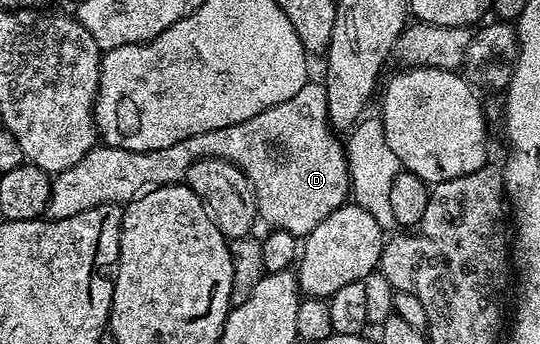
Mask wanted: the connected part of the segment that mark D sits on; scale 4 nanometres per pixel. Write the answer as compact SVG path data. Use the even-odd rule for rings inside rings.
M308 82L293 98L255 114L253 118L247 118L237 125L195 134L186 140L175 142L173 146L167 146L166 149L132 152L108 146L93 148L83 154L83 158L79 158L75 166L52 177L47 216L51 220L62 220L75 214L83 214L83 210L91 210L100 204L130 204L143 194L151 194L151 190L182 183L187 170L196 160L214 156L229 160L236 168L243 170L249 185L253 187L258 217L262 221L266 220L270 229L287 230L298 238L304 238L311 230L315 230L315 226L319 226L319 222L323 222L323 218L339 210L339 206L343 206L351 196L346 145L341 140L337 141L336 135L338 133L329 122L324 83Z

